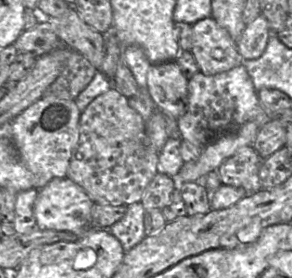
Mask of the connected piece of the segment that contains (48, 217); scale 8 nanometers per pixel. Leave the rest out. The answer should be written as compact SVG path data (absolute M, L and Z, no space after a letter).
M67 177L51 179L38 190L34 204L36 228L80 234L91 224L94 202Z

